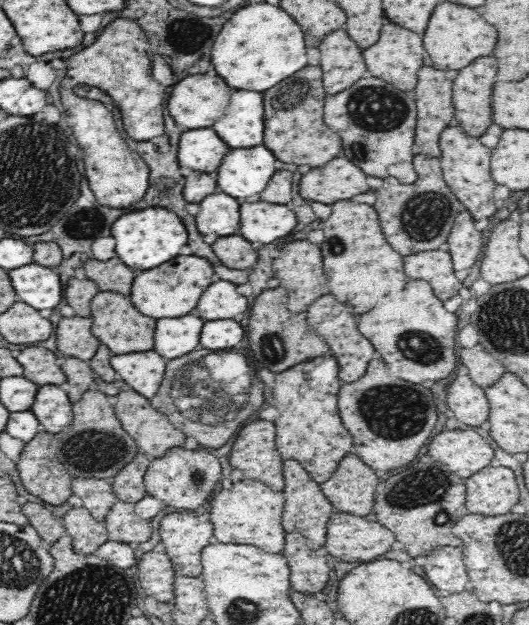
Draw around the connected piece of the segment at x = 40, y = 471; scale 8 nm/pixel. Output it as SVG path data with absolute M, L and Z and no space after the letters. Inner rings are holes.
M41 430L30 442L25 443L22 454L16 464L22 485L34 496L38 496L54 506L64 504L66 498L72 496L71 485L73 476L64 468L64 465L56 458L53 450L53 434Z

